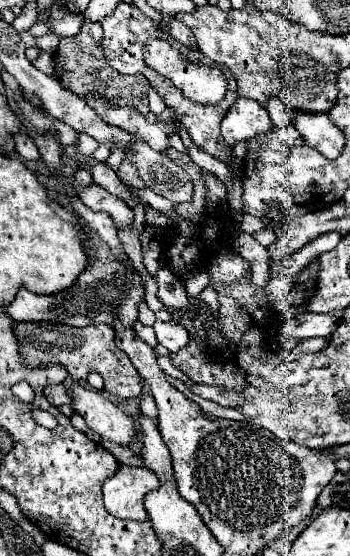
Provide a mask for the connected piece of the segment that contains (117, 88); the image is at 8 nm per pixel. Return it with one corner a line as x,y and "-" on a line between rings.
83,19
83,25
77,35
73,37
63,37
59,41
59,47
55,51
55,67
61,77
61,85
69,89
71,93
85,97
85,95
95,95
99,93
101,97
107,97
111,105
129,105
135,107
141,115
149,113
149,103
147,103
147,89
149,81
145,75
121,75
115,69
109,67
109,63
103,59
103,49
99,47
101,41
101,25
93,23
89,19

